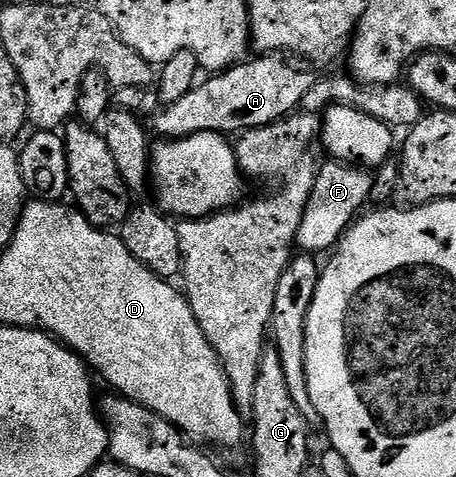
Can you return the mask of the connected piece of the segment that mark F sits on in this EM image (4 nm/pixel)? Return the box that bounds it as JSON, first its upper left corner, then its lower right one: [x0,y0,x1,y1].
[296,161,374,253]

